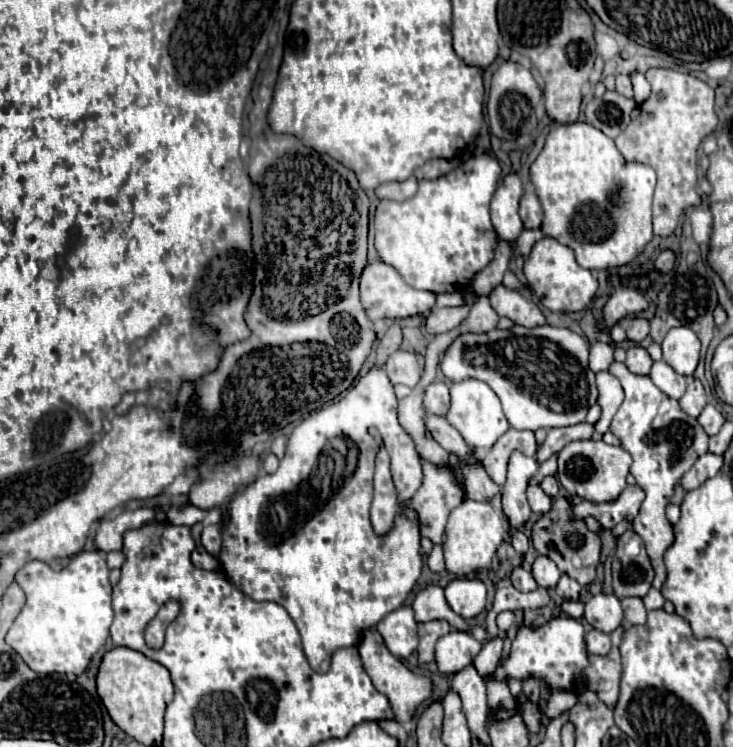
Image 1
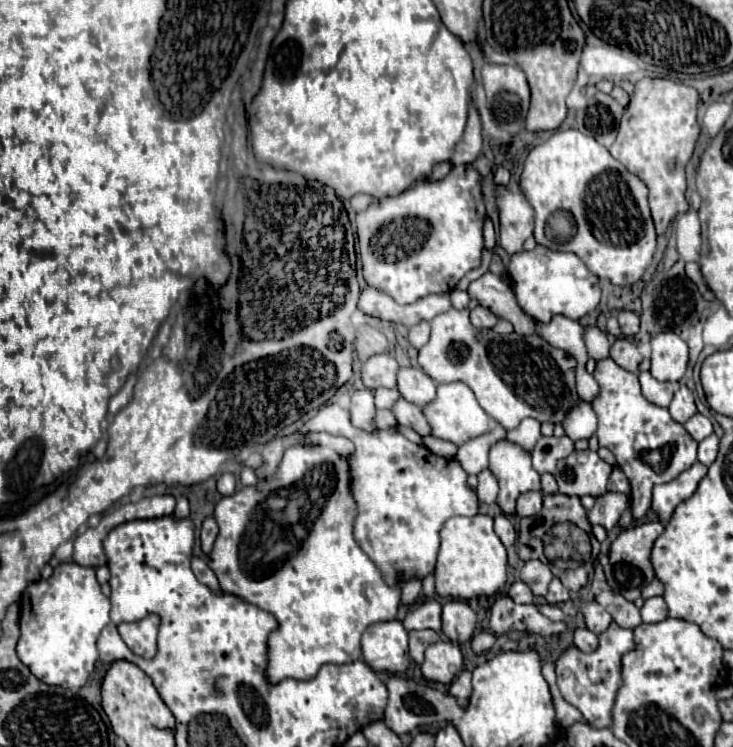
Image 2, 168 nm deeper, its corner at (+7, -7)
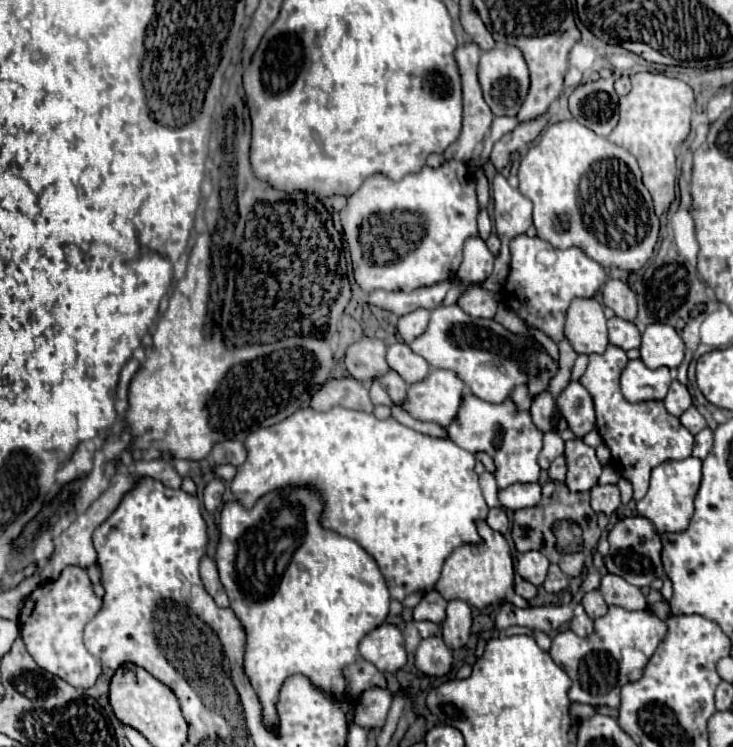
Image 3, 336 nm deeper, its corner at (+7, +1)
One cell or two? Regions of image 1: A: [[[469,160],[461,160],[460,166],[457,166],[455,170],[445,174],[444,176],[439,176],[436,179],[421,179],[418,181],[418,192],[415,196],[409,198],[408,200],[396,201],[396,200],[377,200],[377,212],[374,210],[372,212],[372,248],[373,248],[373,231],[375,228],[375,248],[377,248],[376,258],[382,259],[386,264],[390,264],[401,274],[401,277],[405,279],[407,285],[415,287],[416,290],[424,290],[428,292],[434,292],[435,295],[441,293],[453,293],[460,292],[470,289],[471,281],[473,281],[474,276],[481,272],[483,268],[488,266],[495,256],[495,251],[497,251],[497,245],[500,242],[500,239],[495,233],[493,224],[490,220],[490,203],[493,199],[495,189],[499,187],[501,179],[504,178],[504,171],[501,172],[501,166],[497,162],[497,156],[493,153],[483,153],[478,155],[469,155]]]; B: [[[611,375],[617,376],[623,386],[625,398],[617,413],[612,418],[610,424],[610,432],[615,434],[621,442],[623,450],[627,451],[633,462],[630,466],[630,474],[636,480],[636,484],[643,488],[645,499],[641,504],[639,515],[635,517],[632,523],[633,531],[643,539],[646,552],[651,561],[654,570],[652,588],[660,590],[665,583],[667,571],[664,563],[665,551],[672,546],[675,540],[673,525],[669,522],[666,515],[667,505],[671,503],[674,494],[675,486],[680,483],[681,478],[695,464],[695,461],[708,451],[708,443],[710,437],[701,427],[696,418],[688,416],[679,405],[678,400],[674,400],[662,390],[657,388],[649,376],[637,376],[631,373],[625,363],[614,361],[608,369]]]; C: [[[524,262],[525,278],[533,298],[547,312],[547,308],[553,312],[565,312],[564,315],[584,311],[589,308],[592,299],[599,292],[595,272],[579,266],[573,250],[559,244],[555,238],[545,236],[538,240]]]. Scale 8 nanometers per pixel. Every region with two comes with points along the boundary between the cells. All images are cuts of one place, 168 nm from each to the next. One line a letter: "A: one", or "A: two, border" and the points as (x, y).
A: one
B: one
C: one

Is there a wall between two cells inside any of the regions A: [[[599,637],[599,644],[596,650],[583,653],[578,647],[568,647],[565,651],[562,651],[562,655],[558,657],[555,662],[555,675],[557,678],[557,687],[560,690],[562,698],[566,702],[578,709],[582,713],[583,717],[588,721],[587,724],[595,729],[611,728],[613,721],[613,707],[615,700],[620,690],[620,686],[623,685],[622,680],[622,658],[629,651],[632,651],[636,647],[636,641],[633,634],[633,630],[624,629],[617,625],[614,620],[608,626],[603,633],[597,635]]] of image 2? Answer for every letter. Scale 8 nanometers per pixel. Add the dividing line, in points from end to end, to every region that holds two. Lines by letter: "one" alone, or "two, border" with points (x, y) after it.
A: one

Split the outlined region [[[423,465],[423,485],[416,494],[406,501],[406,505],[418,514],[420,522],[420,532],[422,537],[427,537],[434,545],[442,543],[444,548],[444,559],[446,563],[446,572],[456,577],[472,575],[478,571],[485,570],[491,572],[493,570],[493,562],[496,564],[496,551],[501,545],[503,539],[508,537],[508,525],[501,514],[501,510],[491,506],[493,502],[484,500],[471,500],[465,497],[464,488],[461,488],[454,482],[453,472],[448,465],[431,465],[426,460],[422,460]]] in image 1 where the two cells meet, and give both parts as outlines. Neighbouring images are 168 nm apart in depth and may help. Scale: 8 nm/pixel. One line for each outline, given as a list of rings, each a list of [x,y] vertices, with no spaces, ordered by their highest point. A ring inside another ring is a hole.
[[[422,460],[422,465],[423,485],[405,504],[417,512],[421,536],[429,538],[436,545],[444,541],[448,516],[454,508],[463,502],[465,491],[464,488],[454,482],[453,472],[448,465],[431,465],[426,460]]]
[[[464,498],[463,502],[454,508],[448,516],[447,525],[444,532],[444,559],[446,572],[456,577],[472,575],[478,571],[493,570],[493,562],[496,564],[496,551],[503,539],[508,537],[508,525],[501,514],[501,510],[491,506],[493,502],[484,500],[471,500]]]

